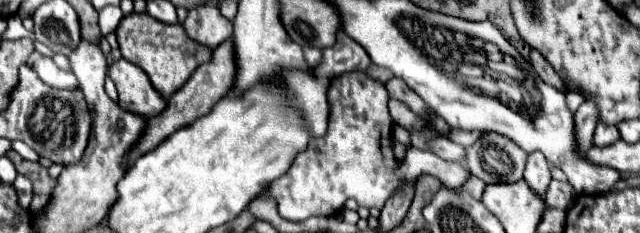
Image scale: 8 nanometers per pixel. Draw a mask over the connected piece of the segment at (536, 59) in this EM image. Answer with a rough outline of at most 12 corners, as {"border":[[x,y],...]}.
{"border":[[530,51],[530,65],[544,83],[564,89],[562,79],[538,51]]}

